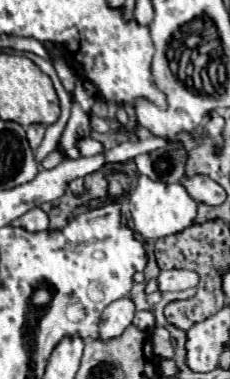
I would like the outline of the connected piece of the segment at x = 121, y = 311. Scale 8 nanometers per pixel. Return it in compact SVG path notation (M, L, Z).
M121 297L113 301L111 305L107 305L101 317L101 325L99 325L101 339L119 337L119 333L123 333L127 325L131 325L133 315L135 315L135 305L129 297Z

